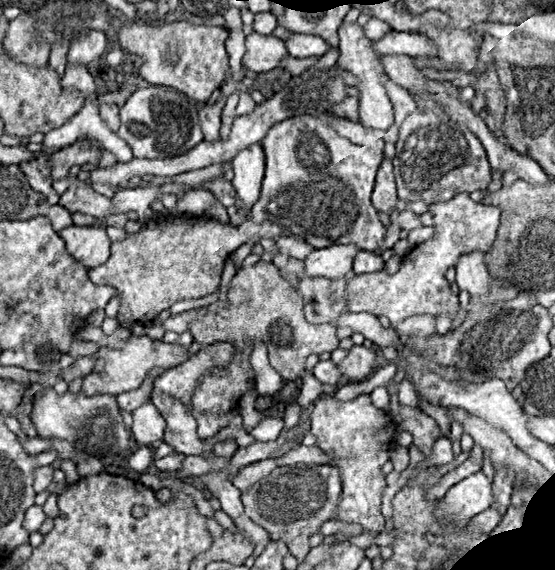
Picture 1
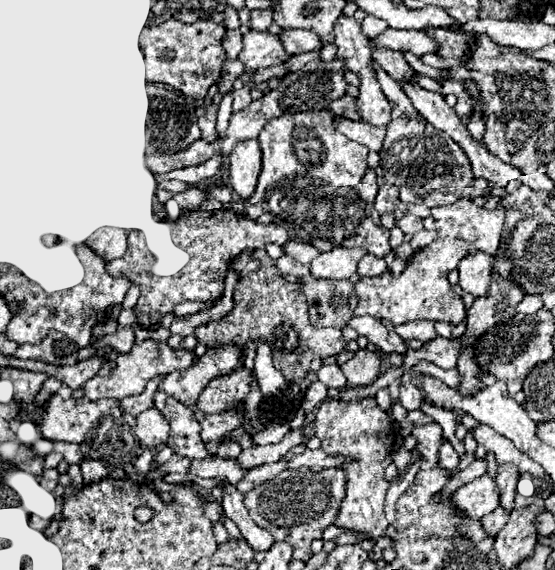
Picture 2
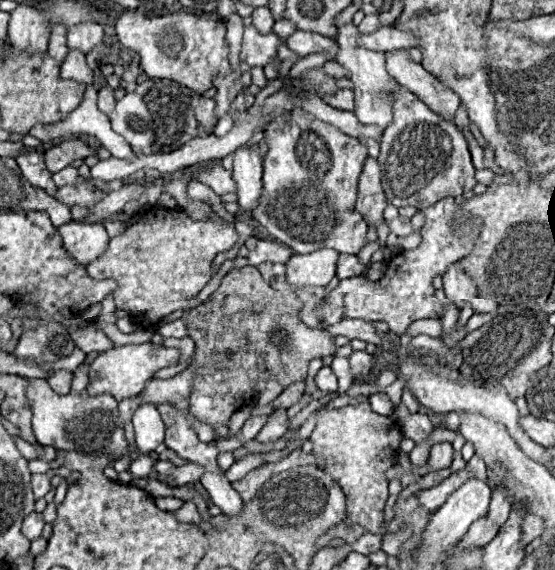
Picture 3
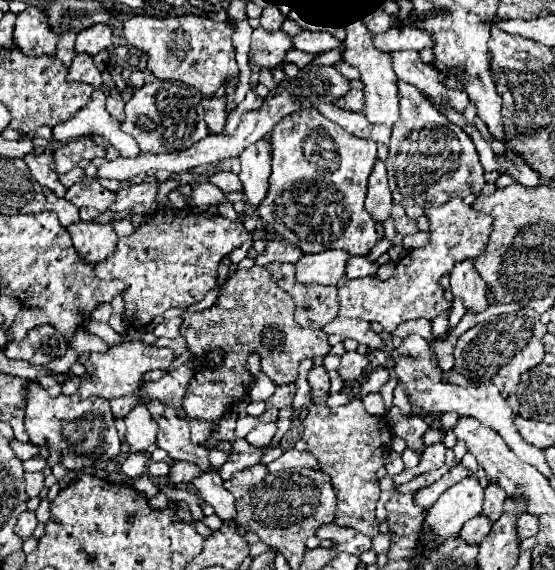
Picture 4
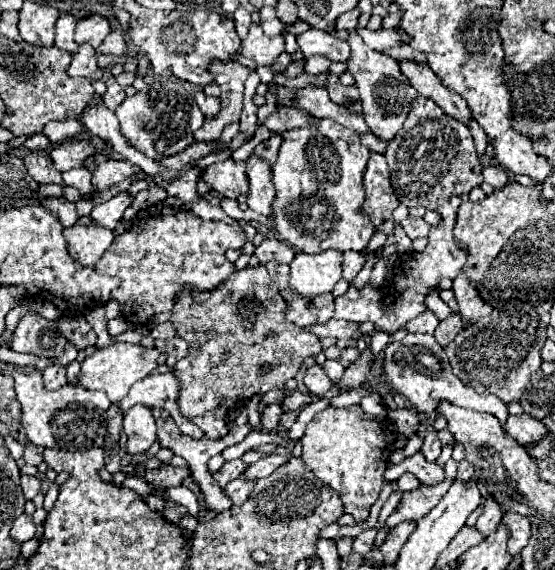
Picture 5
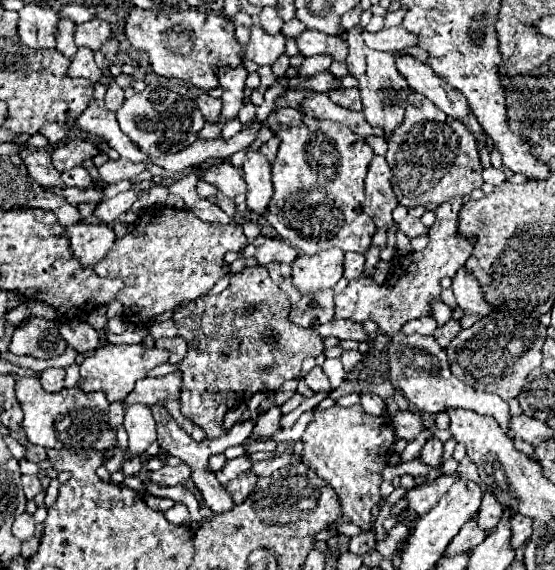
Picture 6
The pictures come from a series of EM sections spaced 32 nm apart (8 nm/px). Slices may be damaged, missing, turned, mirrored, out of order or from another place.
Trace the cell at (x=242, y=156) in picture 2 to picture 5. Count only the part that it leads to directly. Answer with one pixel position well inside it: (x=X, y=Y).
(x=261, y=196)

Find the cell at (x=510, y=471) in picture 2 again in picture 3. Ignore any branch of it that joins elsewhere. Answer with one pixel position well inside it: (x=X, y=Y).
(x=499, y=509)

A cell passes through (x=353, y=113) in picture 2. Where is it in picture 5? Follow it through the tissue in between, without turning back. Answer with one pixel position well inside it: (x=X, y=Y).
(x=347, y=96)

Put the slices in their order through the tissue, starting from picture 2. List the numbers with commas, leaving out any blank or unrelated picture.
2, 1, 4, 3, 6, 5

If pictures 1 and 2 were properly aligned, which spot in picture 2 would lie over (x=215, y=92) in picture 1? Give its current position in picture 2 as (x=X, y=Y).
(x=212, y=89)

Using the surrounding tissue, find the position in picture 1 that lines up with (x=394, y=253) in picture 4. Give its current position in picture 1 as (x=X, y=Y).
(x=401, y=248)

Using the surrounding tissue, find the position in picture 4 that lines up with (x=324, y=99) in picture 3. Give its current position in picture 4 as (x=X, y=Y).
(x=332, y=99)

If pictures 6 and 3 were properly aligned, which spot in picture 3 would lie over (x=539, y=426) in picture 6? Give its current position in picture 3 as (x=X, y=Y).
(x=547, y=426)

